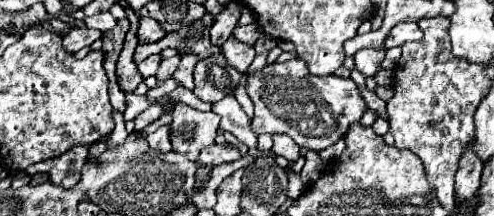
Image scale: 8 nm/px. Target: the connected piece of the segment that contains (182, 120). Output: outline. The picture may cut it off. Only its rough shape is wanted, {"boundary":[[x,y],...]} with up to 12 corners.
{"boundary":[[176,103],[172,151],[198,165],[218,135],[218,115]]}

